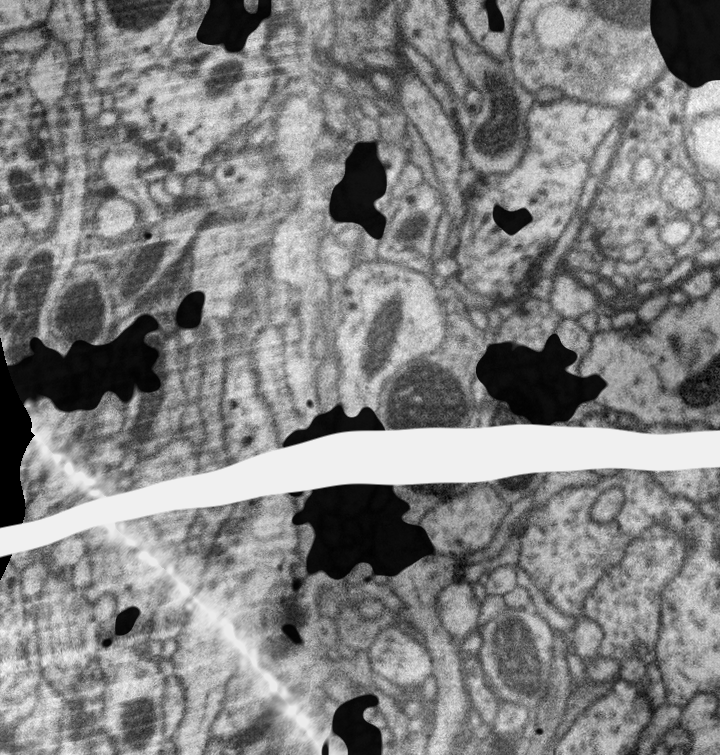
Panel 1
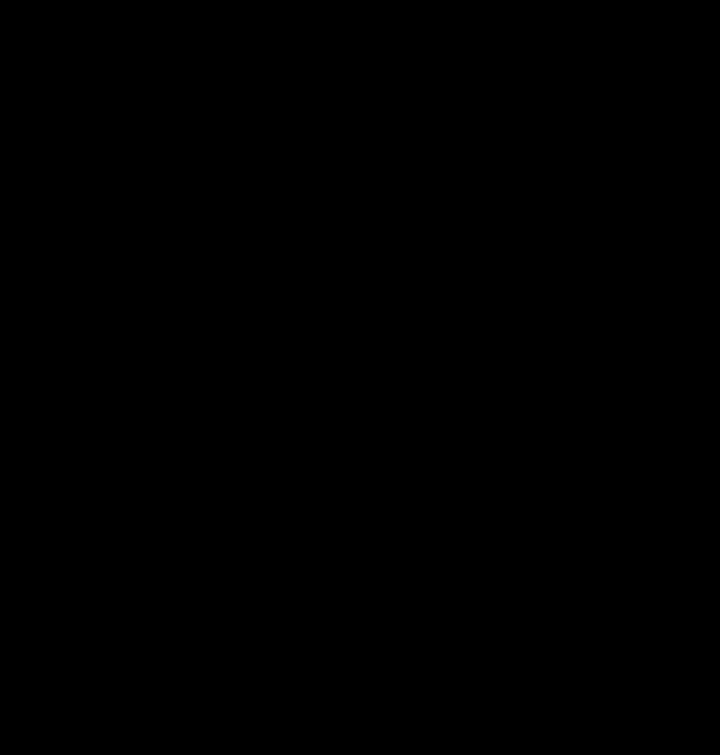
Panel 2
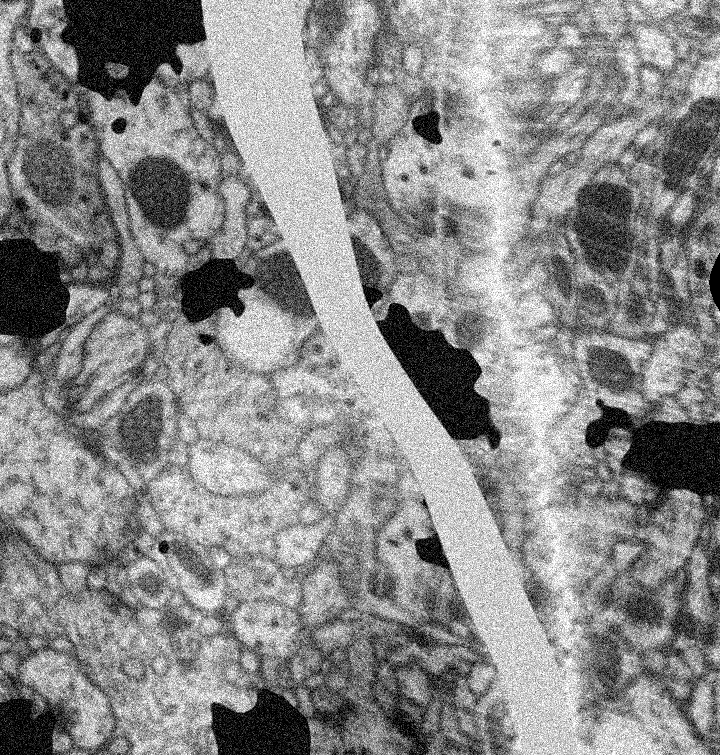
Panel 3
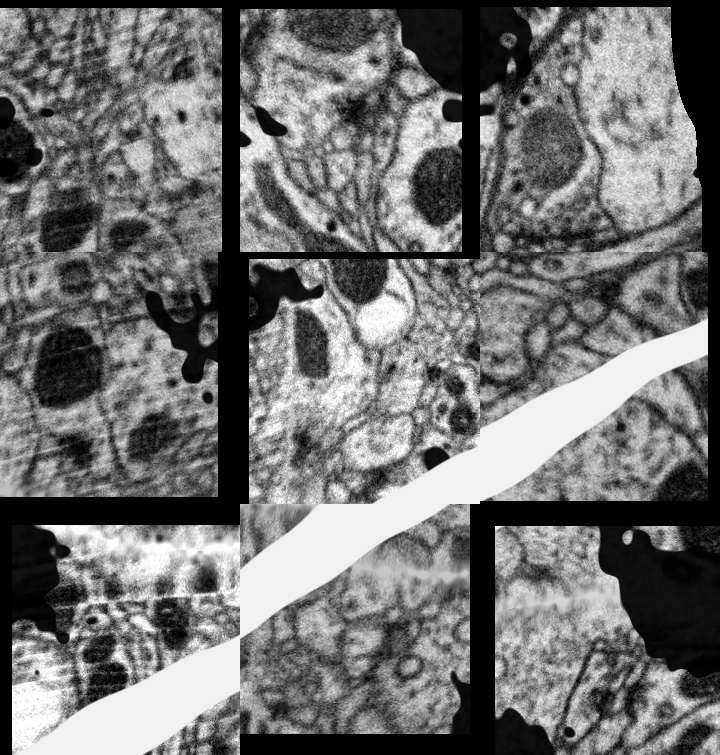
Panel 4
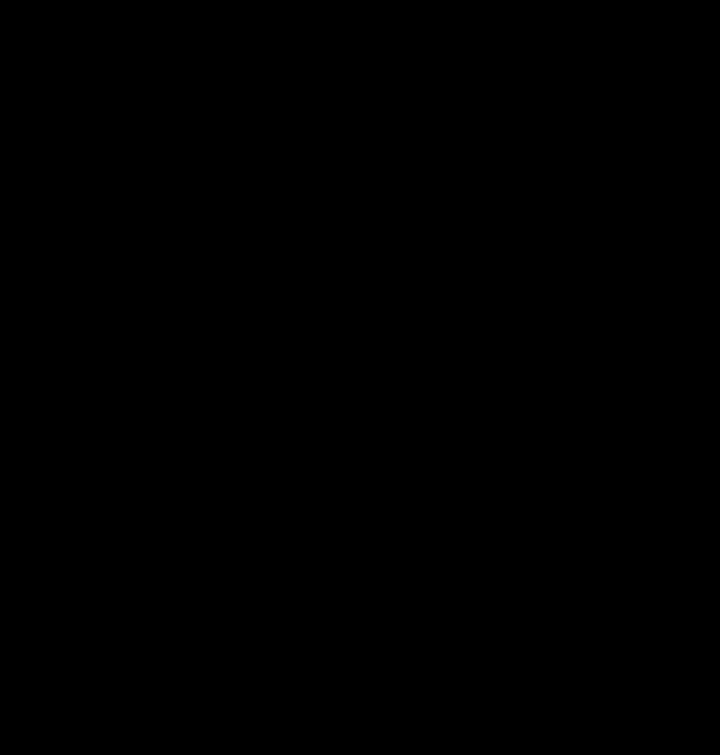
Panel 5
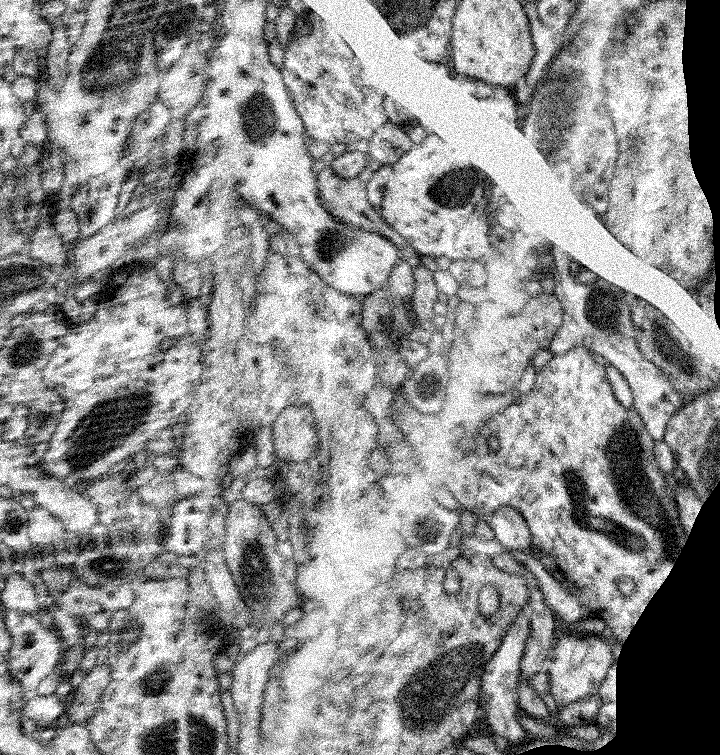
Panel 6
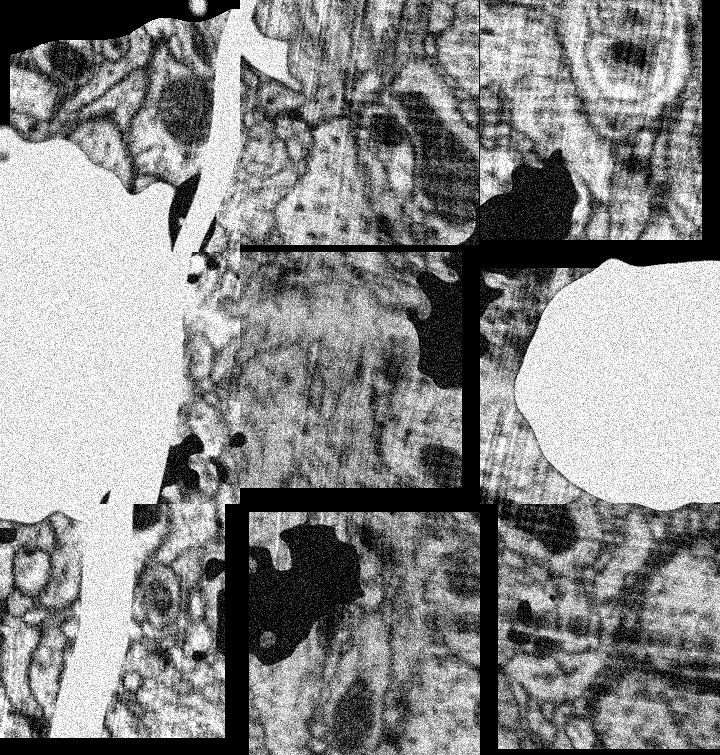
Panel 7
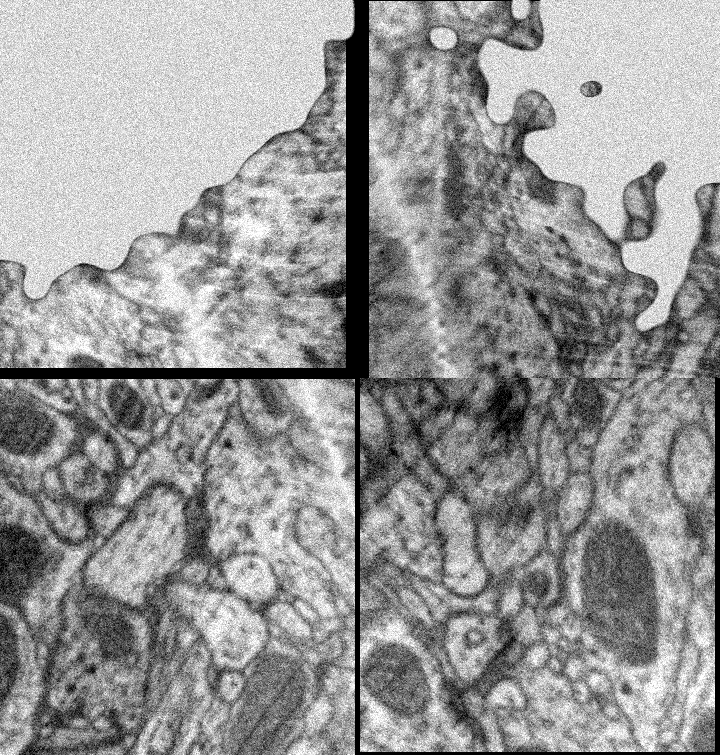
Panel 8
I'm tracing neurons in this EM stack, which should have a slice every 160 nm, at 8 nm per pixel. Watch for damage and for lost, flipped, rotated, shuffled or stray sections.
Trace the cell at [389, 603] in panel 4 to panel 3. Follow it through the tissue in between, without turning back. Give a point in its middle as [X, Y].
[261, 577]

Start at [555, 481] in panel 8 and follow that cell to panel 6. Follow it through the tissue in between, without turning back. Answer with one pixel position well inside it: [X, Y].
[424, 296]

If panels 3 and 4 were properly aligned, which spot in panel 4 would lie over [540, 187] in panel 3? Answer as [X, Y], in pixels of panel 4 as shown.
[131, 179]

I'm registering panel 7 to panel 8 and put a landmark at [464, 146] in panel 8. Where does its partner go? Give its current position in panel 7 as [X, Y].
[375, 202]

